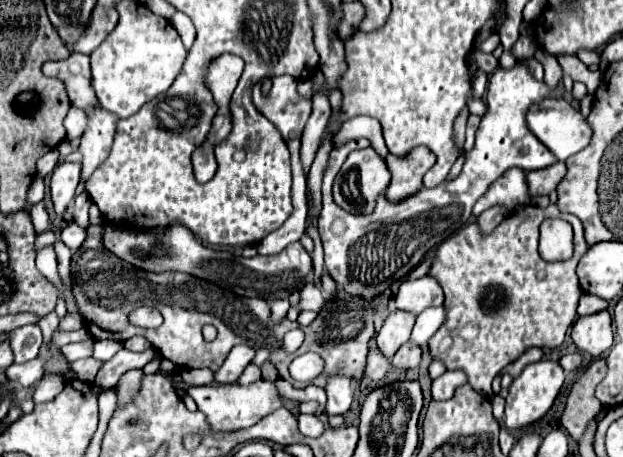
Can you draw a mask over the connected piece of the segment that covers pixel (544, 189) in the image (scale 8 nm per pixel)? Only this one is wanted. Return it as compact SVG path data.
M556 162L548 168L528 172L526 182L528 182L530 196L548 196L558 186L558 182L564 178L564 174L566 174L564 162Z

